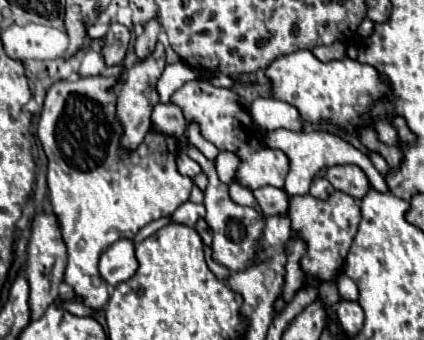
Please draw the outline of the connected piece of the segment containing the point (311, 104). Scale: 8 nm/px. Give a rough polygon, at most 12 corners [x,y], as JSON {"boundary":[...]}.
{"boundary":[[306,49],[266,69],[306,125],[368,127],[388,93],[372,65]]}

